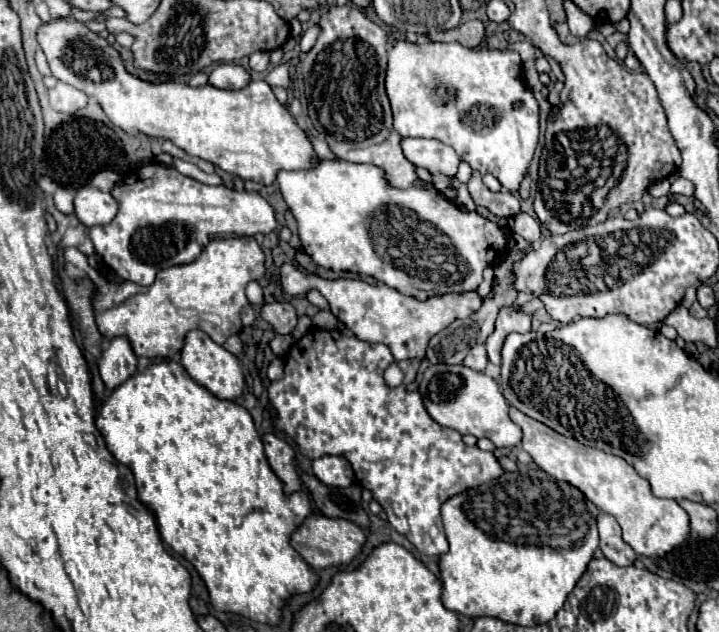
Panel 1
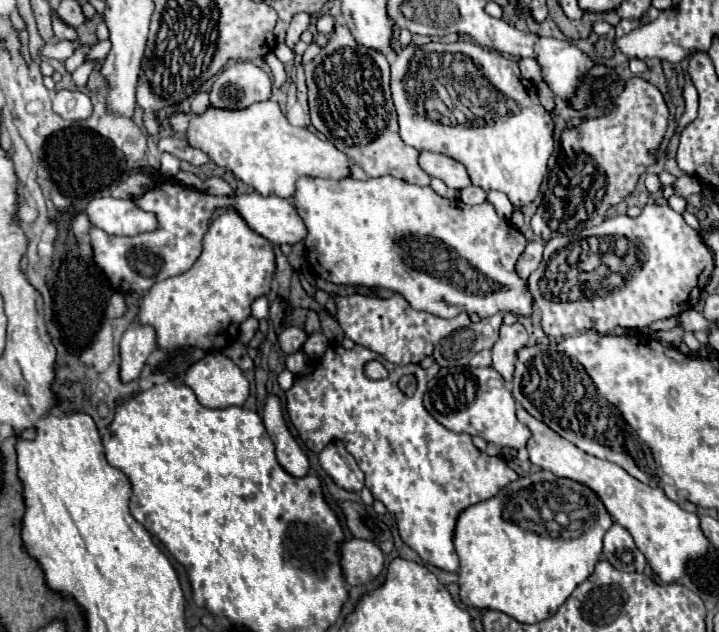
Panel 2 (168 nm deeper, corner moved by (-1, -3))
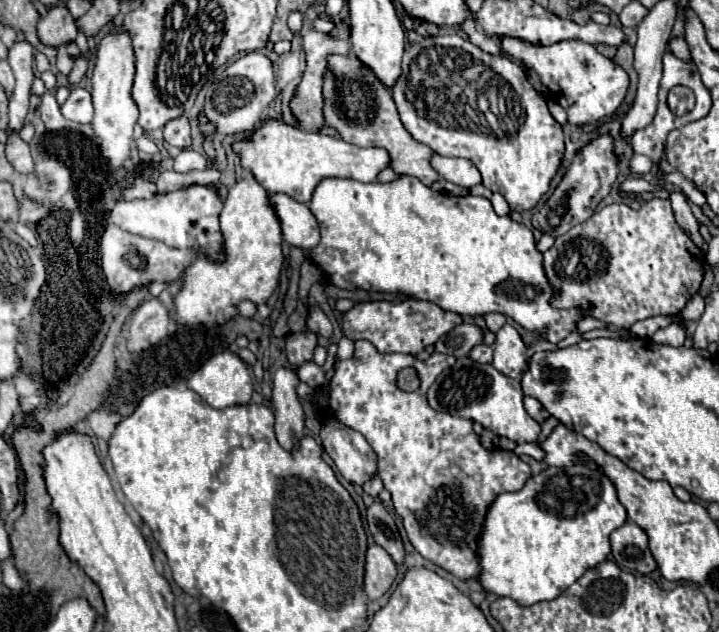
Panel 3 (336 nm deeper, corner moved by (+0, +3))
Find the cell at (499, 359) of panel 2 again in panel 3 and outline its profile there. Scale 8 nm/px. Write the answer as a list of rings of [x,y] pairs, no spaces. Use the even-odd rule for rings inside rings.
[[[504,324],[496,332],[496,342],[494,342],[494,360],[492,366],[518,380],[526,368],[526,346],[518,334],[518,330],[510,324]]]

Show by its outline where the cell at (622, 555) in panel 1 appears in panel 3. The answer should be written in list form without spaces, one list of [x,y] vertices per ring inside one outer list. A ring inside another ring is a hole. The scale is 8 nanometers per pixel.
[[[626,520],[624,526],[616,528],[610,534],[610,546],[614,562],[620,568],[640,574],[650,574],[656,570],[656,562],[648,550],[648,536],[634,522]]]

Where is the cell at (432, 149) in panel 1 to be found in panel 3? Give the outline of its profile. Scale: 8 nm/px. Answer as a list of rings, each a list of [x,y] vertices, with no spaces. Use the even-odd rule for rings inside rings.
[[[432,154],[430,164],[444,180],[448,180],[452,184],[458,184],[464,188],[472,188],[472,186],[480,184],[478,168],[466,158],[448,158],[448,156],[440,156],[440,154]]]

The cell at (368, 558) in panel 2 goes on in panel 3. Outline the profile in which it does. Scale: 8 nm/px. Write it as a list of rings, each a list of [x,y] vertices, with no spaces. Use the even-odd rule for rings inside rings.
[[[370,544],[366,550],[366,566],[364,566],[364,592],[370,600],[378,600],[394,582],[396,564],[390,554],[378,546]]]

